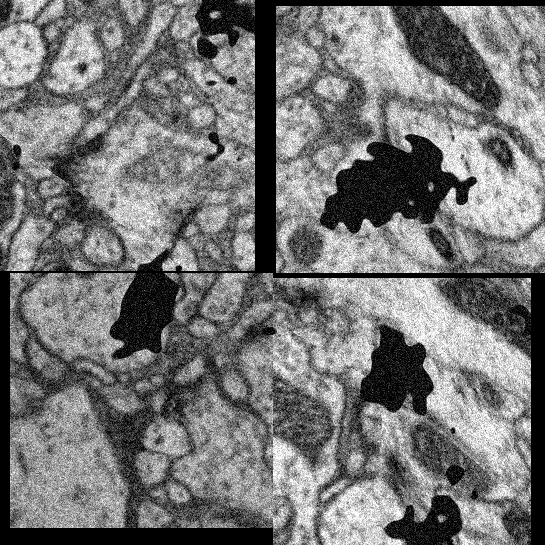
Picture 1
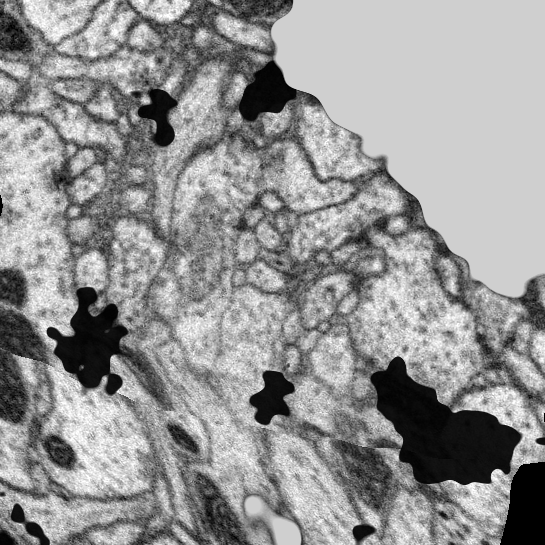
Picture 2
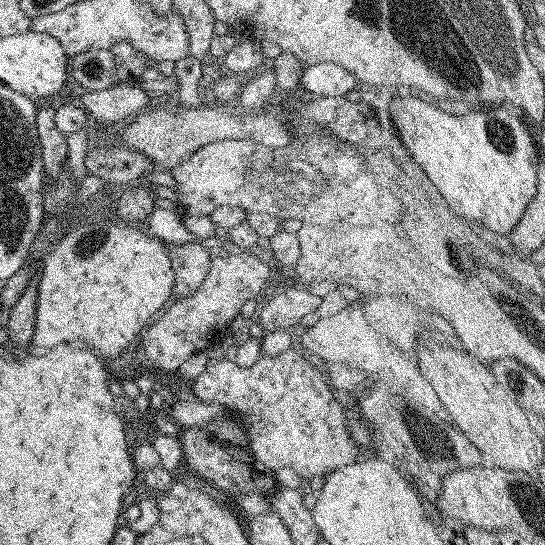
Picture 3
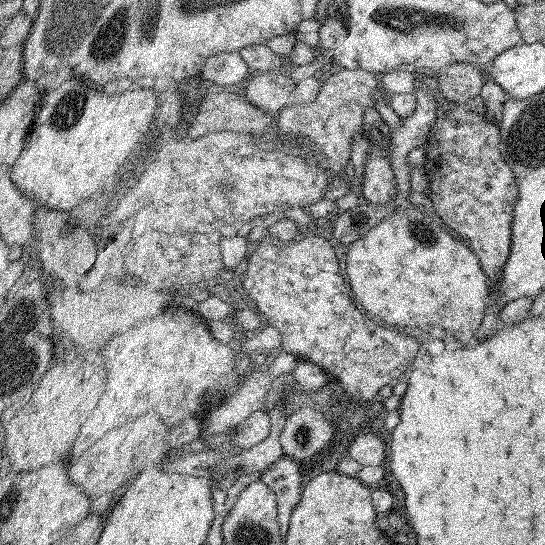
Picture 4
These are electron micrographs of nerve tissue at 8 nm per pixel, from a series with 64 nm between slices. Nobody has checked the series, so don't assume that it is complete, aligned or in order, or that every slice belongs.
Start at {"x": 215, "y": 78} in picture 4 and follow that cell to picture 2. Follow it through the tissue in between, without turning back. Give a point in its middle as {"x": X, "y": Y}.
{"x": 91, "y": 270}

